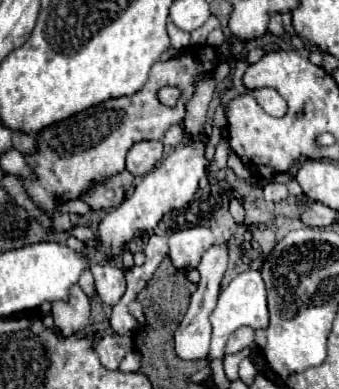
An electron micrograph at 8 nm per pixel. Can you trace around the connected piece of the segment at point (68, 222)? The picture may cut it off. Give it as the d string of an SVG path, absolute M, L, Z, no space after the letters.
M55 214L51 232L69 232L73 226L77 226L79 216L77 214Z

